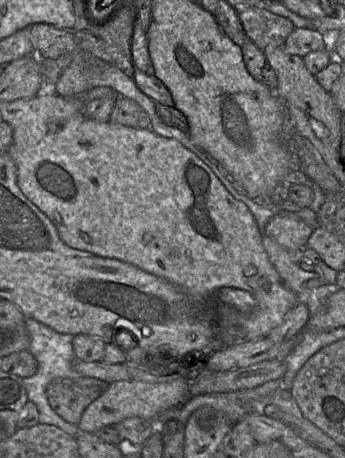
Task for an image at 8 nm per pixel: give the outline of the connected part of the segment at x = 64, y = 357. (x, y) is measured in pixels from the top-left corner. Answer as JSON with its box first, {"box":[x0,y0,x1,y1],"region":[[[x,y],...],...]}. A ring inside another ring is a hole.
{"box":[23,318,80,437],"region":[[[32,318],[25,319],[25,326],[30,335],[28,351],[37,361],[37,371],[34,375],[23,378],[23,384],[27,392],[28,400],[33,402],[38,409],[38,422],[40,424],[54,425],[63,432],[76,437],[80,432],[78,427],[63,420],[51,408],[46,396],[46,388],[52,380],[56,378],[76,378],[80,376],[75,370],[75,360],[77,358],[72,344],[74,336],[58,333]]]}

